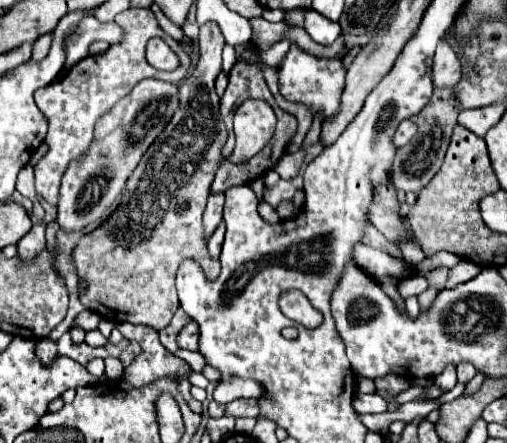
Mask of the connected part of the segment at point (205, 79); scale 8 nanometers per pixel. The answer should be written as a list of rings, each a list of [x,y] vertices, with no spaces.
[[[206,22],[200,28],[200,60],[194,66],[194,72],[180,84],[180,108],[176,110],[166,130],[146,150],[134,174],[128,178],[122,202],[116,212],[98,230],[82,236],[74,248],[78,276],[88,284],[88,290],[80,294],[80,300],[88,310],[102,314],[106,320],[148,324],[154,330],[160,330],[170,324],[174,312],[178,310],[180,302],[176,292],[176,274],[184,260],[198,262],[208,280],[216,280],[220,274],[220,262],[210,260],[206,254],[206,238],[202,236],[202,212],[210,194],[210,182],[214,180],[214,174],[224,160],[222,148],[228,140],[228,132],[218,110],[218,94],[214,90],[214,80],[222,70],[220,66],[224,44],[224,36],[216,22]]]

